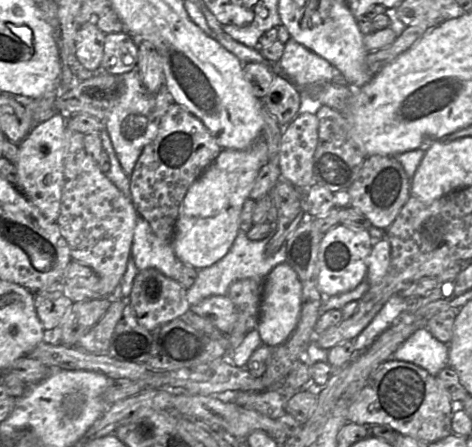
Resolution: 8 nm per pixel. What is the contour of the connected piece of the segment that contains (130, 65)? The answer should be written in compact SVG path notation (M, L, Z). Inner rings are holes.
M125 31L105 35L101 69L121 75L137 68L138 45Z

